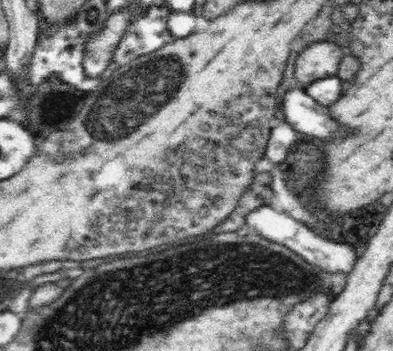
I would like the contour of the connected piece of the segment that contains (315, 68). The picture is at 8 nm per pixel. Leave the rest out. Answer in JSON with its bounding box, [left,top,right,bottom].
[293,40,346,89]

